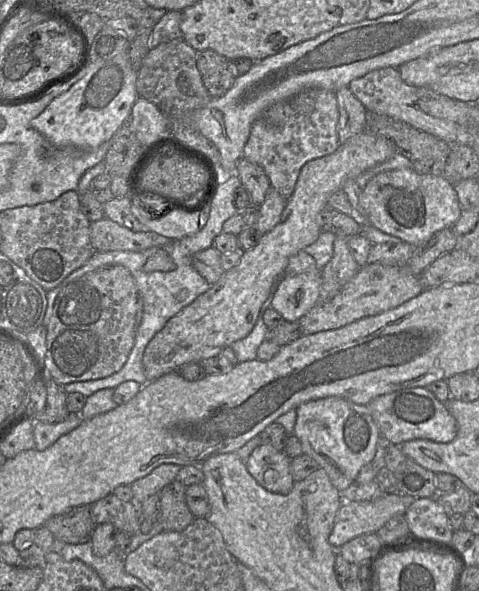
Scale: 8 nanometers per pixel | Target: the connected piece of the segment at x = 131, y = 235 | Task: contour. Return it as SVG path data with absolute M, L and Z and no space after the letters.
M106 217L91 222L90 237L99 252L143 251L174 241L152 231L135 232Z

